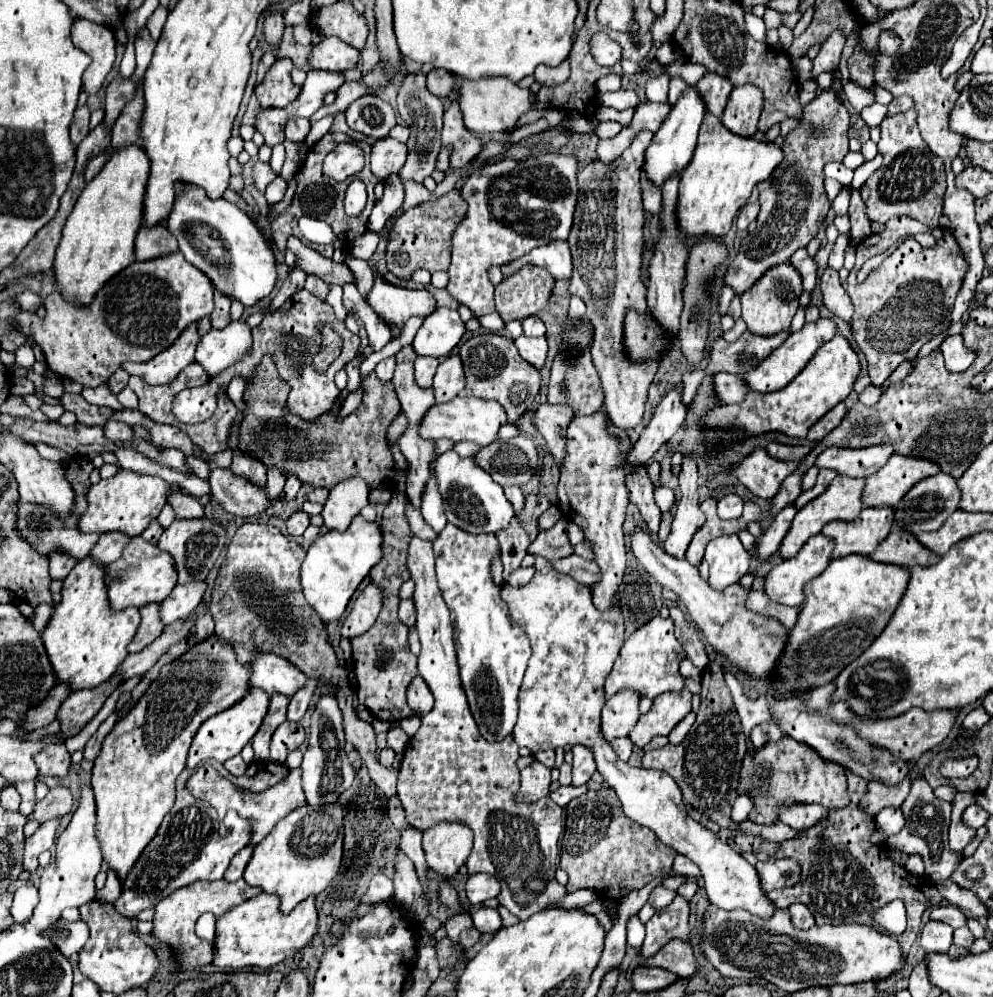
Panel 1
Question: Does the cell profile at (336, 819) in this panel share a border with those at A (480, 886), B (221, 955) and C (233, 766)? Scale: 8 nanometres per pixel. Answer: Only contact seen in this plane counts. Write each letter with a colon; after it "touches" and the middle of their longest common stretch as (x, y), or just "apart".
A: apart
B: touches (280, 901)
C: apart

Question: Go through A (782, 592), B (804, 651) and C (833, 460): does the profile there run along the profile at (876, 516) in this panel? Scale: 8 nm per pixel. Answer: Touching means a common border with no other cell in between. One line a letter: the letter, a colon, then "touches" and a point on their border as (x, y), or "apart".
A: touches (834, 542)
B: touches (850, 554)
C: apart

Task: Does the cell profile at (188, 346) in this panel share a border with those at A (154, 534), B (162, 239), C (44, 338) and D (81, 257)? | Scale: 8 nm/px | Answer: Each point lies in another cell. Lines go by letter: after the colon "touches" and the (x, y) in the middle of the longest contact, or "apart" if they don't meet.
A: apart
B: apart
C: touches (162, 350)
D: apart

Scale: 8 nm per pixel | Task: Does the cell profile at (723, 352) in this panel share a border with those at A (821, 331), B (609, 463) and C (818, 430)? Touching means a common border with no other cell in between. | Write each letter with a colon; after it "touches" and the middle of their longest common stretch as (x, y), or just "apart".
A: touches (764, 358)
B: apart
C: apart

